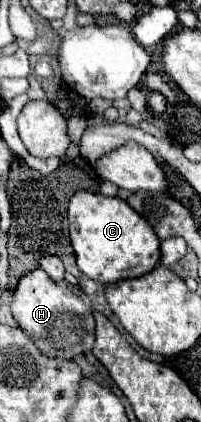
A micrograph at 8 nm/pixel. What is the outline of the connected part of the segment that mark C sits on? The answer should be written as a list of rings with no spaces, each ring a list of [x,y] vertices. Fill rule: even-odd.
[[[86,190],[76,192],[70,198],[70,240],[76,252],[78,268],[92,280],[100,284],[114,284],[128,278],[138,278],[152,272],[160,262],[160,238],[154,234],[154,228],[120,198],[108,198],[104,194],[92,194]]]

